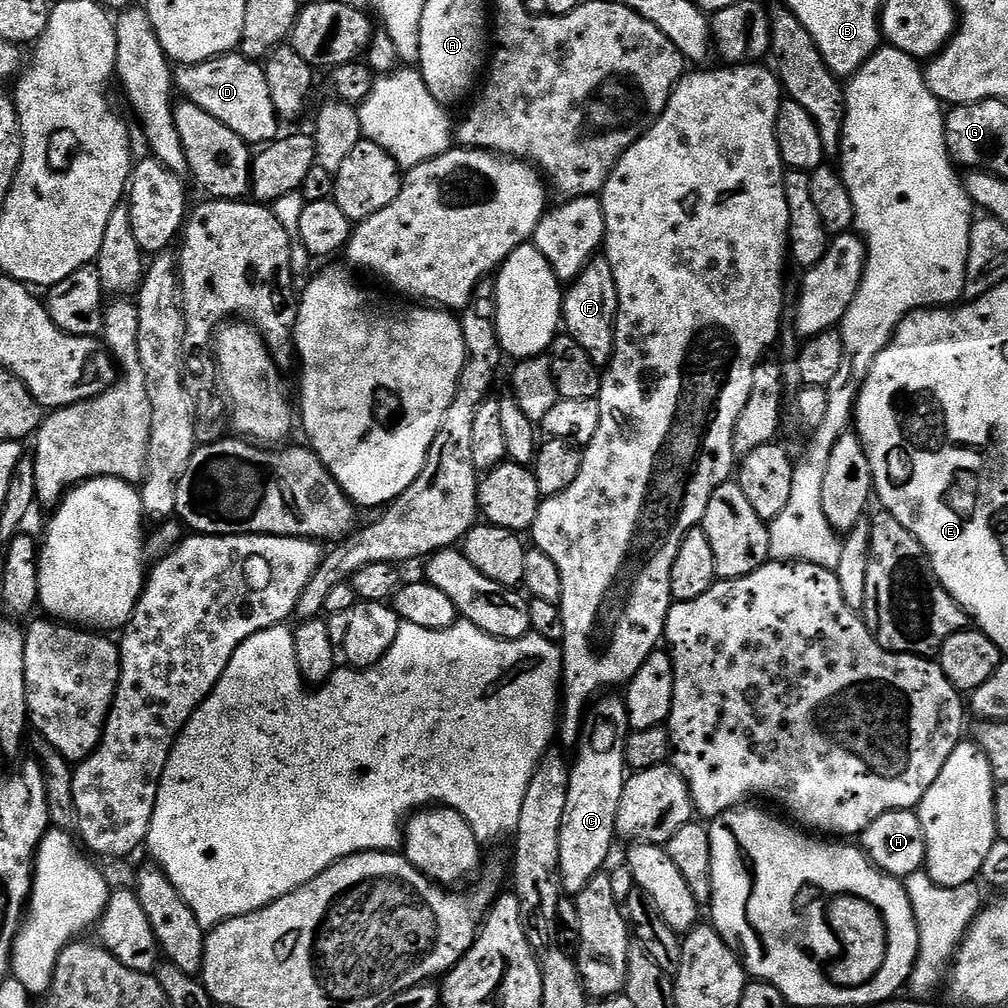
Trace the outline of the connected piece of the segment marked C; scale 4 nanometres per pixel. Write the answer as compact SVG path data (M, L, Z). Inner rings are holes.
M604 694L587 709L580 730L580 741L574 745L576 761L571 761L570 790L566 794L566 814L562 814L562 830L558 838L558 866L560 886L569 897L575 898L599 872L605 871L604 863L612 852L612 843L617 843L616 819L618 802L622 802L622 790L626 779L624 751L629 734L628 707L616 694Z

